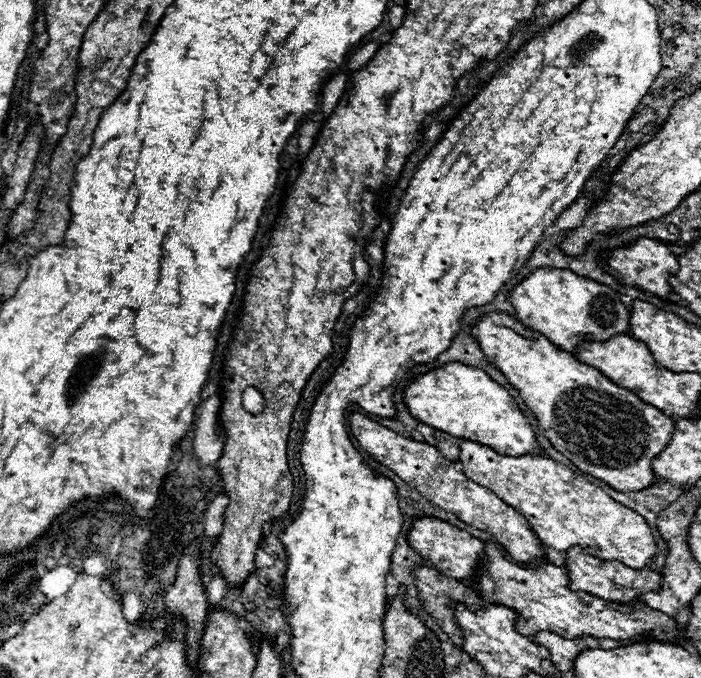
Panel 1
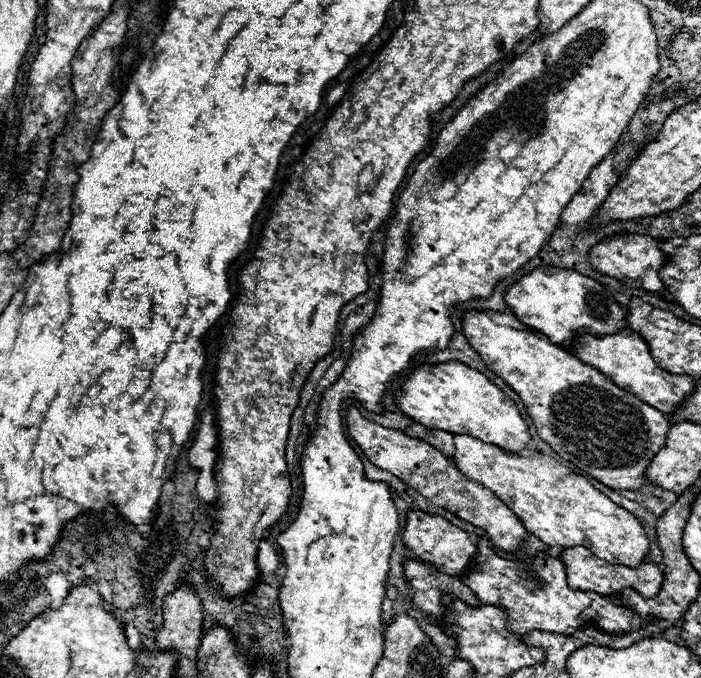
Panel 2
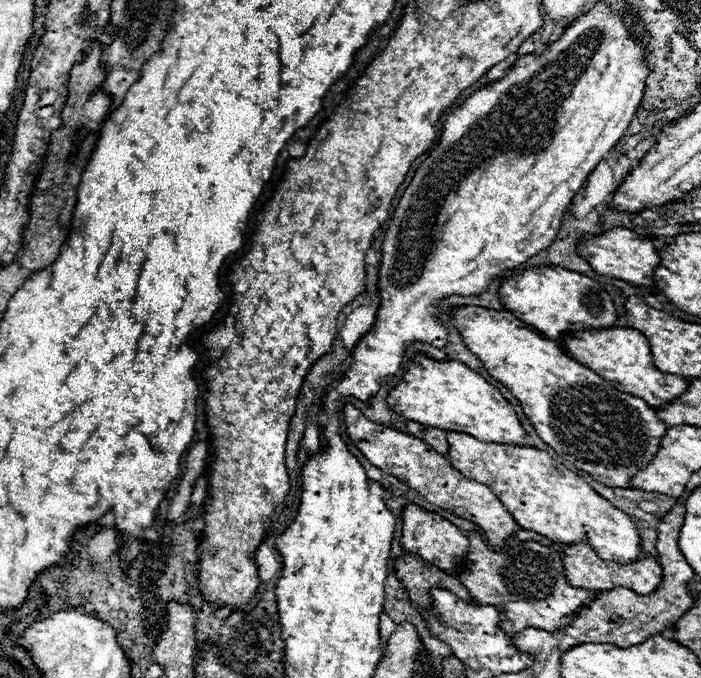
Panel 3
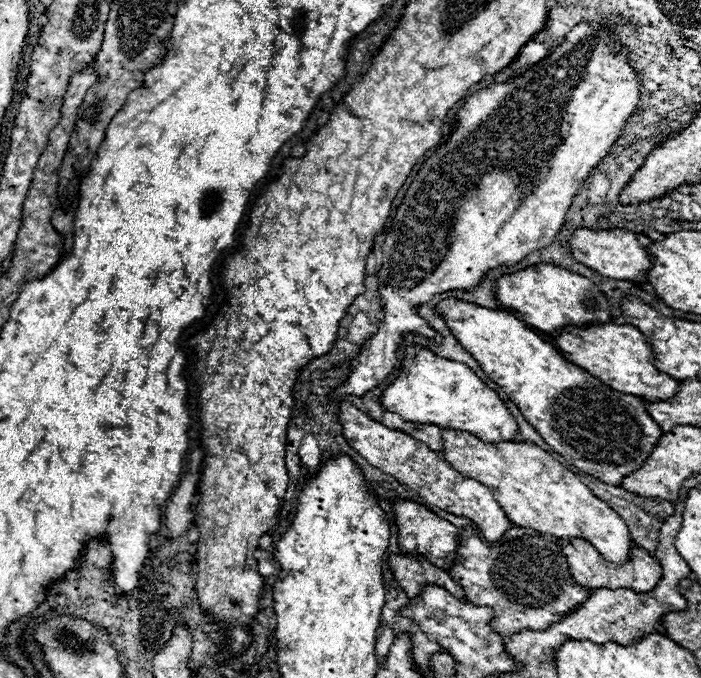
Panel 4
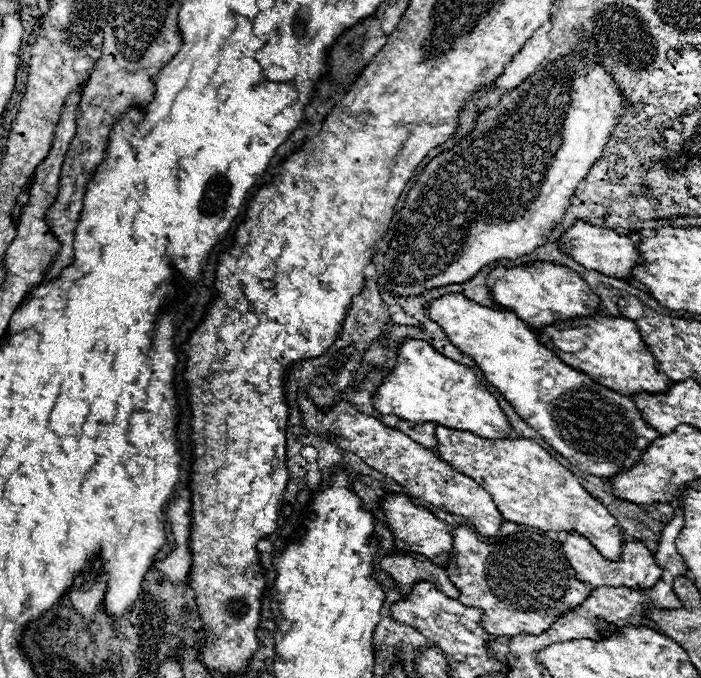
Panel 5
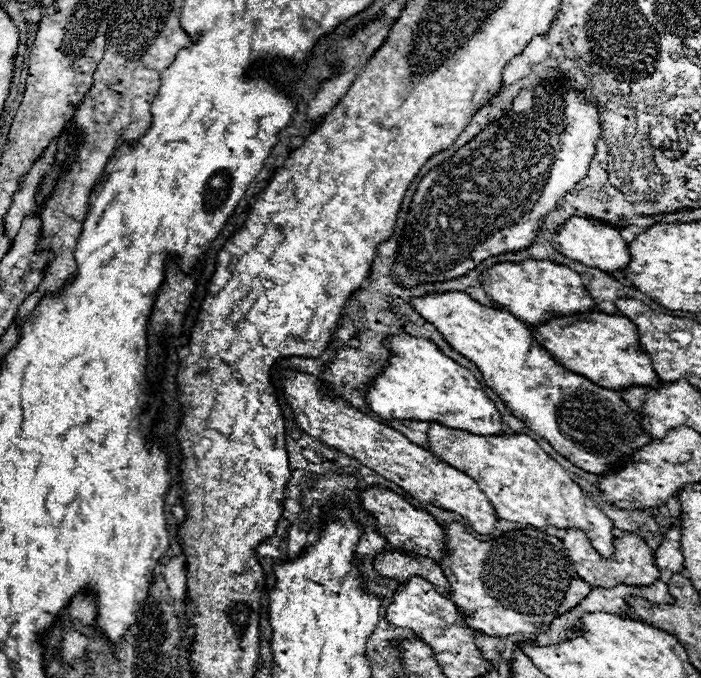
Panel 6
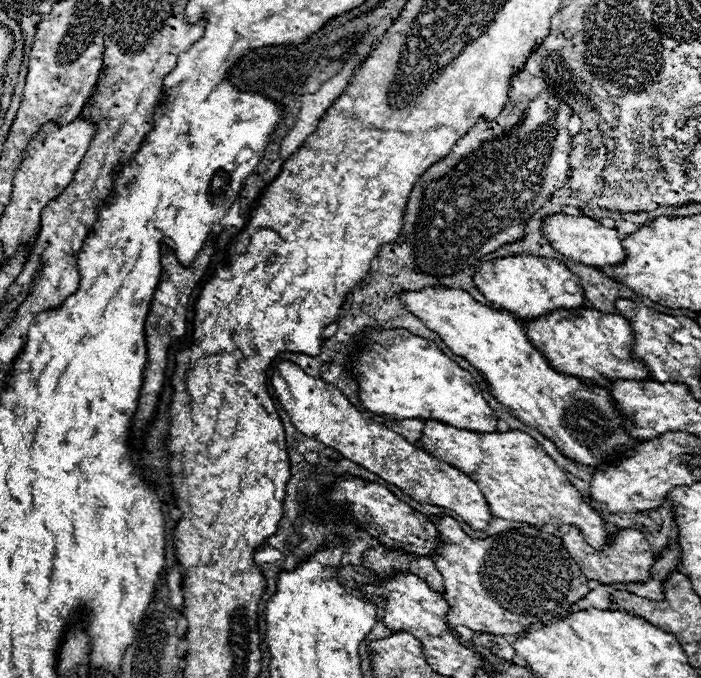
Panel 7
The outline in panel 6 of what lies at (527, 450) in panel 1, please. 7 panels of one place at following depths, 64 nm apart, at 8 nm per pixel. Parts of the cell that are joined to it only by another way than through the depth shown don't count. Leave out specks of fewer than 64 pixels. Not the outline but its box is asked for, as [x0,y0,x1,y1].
[366,332,502,434]

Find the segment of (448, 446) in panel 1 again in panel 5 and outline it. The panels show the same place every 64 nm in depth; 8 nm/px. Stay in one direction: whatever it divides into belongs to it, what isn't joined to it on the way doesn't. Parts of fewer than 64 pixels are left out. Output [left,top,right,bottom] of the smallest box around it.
[396,420,436,450]

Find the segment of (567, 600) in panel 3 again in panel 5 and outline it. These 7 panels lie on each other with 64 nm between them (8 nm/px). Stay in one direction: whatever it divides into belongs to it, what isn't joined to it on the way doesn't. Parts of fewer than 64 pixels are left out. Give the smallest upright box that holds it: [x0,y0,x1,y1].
[446,524,592,638]

